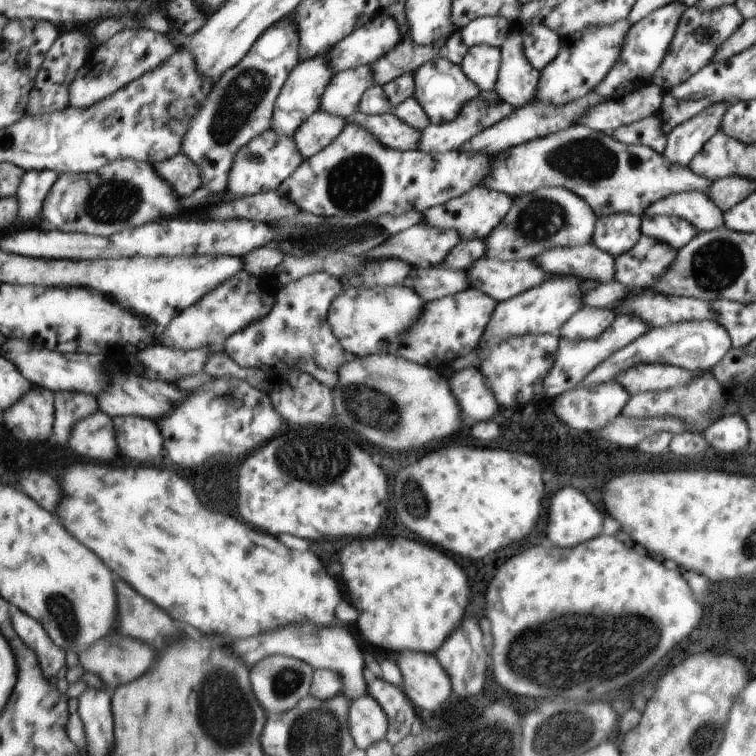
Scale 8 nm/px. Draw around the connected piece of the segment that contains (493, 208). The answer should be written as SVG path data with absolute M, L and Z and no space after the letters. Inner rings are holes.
M479 186L469 190L461 197L453 198L451 201L434 205L421 213L421 220L426 226L439 231L454 231L460 241L473 241L486 238L508 213L512 206L512 198L502 194L500 191Z

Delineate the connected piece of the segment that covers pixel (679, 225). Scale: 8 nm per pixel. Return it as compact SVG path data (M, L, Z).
M643 214L640 217L640 235L672 247L675 251L688 245L696 234L691 224L675 216Z

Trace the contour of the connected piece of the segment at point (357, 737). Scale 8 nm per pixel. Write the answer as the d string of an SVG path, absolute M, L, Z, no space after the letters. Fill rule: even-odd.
M367 693L350 701L347 711L347 730L354 746L359 750L365 750L384 738L387 718L379 704Z

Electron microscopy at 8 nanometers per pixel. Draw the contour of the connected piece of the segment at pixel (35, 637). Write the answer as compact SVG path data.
M17 612L13 624L15 624L13 628L19 634L19 638L37 656L40 666L43 668L44 676L51 679L53 676L56 677L66 667L65 652L53 644L47 630L43 628L43 624L35 622L25 612Z

